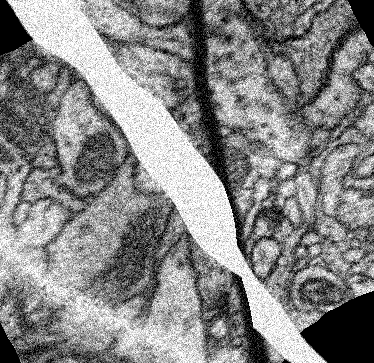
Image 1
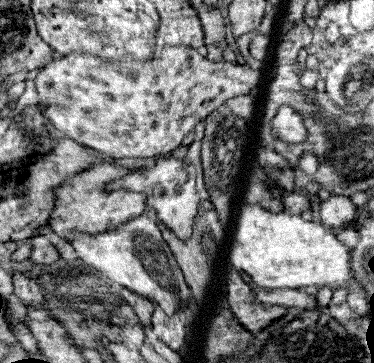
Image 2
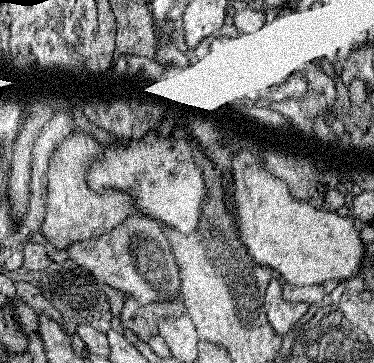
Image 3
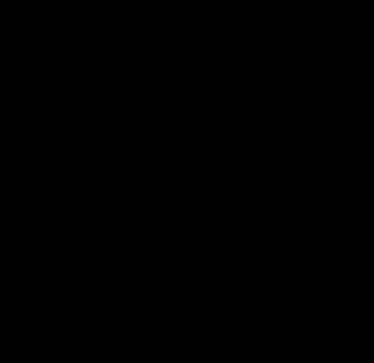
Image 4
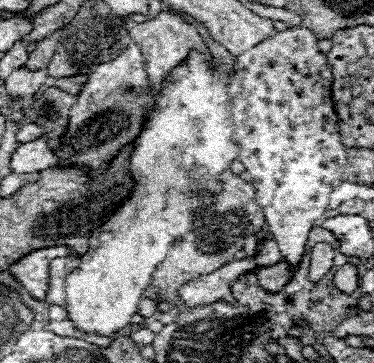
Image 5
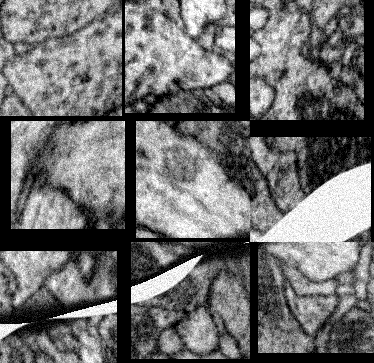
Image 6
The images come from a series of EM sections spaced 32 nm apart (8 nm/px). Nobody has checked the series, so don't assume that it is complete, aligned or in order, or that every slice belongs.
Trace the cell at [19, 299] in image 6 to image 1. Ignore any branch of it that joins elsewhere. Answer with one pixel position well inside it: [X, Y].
[150, 73]

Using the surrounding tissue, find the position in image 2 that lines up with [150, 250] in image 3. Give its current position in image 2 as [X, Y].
[158, 256]

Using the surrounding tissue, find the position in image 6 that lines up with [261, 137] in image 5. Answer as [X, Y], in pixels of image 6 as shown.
[117, 89]

